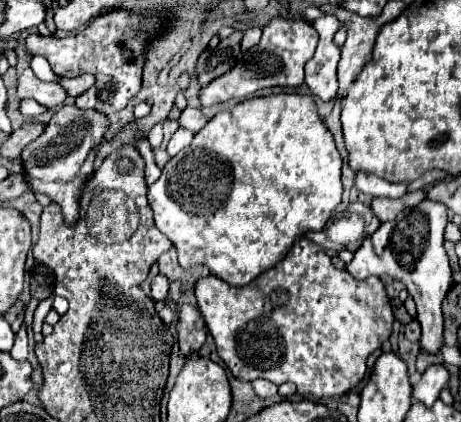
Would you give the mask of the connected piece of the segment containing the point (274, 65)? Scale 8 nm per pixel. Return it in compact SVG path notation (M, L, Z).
M290 17L272 19L264 27L260 43L244 55L244 61L238 63L228 73L224 73L222 77L214 79L208 87L204 87L200 91L202 105L214 105L214 103L230 101L230 99L246 99L246 97L252 97L258 89L266 89L266 87L302 85L304 83L304 65L314 55L318 39L320 37L318 37L318 31L314 29L314 25L304 19L290 19Z

